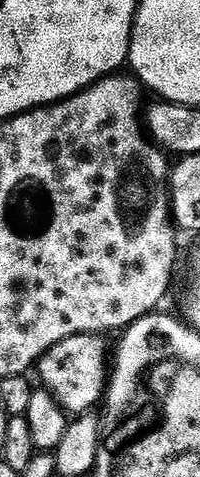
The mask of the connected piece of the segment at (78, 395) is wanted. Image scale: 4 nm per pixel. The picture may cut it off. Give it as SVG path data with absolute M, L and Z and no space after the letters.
M78 334L61 340L39 359L37 371L42 389L51 393L61 409L71 416L83 416L100 405L109 381L108 339L101 334Z

